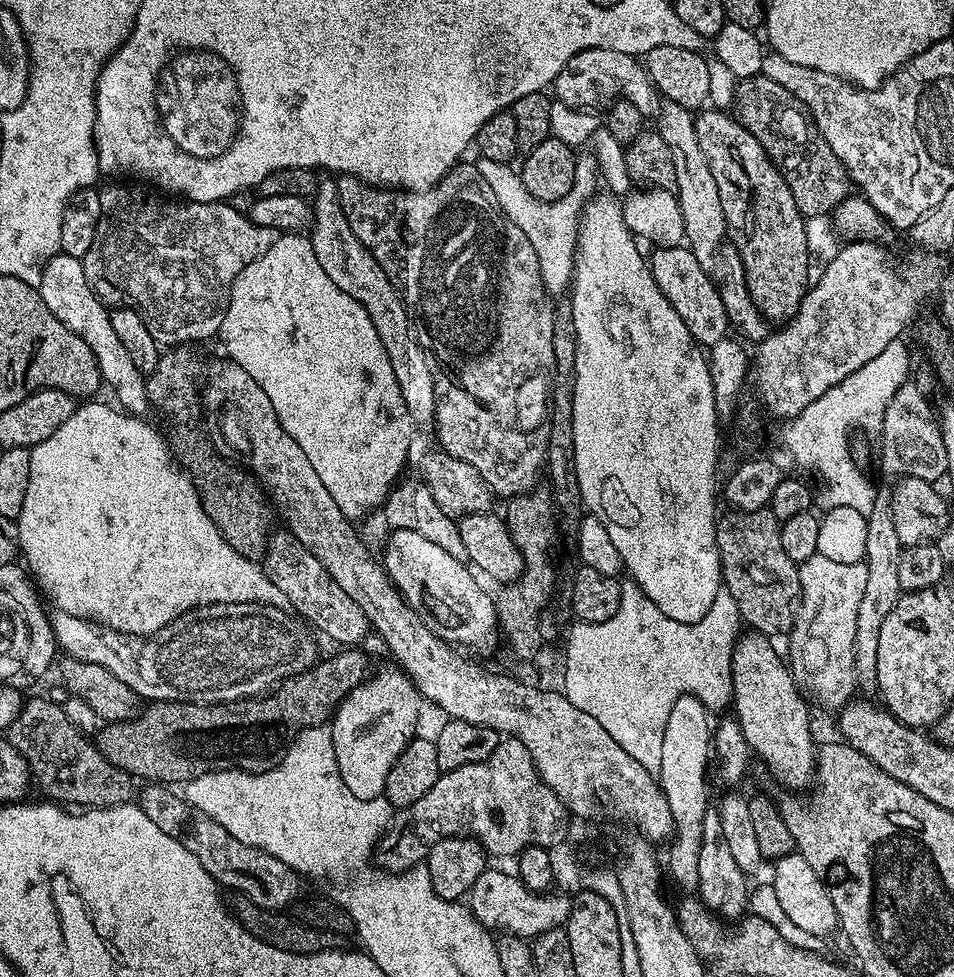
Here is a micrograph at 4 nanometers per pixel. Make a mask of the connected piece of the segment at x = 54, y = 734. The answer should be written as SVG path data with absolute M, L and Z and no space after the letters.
M36 696L33 700L23 701L18 718L6 730L6 738L13 744L25 760L28 761L31 779L45 792L47 799L52 802L59 802L64 806L83 806L89 808L117 808L119 804L127 804L133 799L134 778L123 768L114 766L102 754L102 750L96 748L91 739L88 740L72 725L72 720L52 700L43 700Z

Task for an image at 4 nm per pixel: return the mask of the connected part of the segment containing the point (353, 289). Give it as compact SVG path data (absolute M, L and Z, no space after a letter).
M335 179L319 181L313 201L313 216L308 234L314 256L321 263L322 270L330 277L330 282L349 294L363 306L370 315L374 330L386 349L394 378L398 381L402 398L405 399L409 419L416 425L428 427L435 421L436 395L434 394L435 371L427 351L418 340L412 339L412 319L404 304L403 295L395 281L389 279L373 255L354 237L350 224L342 211Z

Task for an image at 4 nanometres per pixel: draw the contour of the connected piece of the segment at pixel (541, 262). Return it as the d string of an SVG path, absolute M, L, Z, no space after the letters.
M480 156L475 171L494 190L494 199L504 215L510 218L530 238L530 246L534 246L534 254L538 254L538 266L542 274L542 282L549 293L560 292L569 287L576 266L576 235L580 229L580 213L590 196L590 192L581 186L573 186L570 194L558 198L554 202L546 202L534 198L530 190L520 181L512 164L490 162L490 158Z

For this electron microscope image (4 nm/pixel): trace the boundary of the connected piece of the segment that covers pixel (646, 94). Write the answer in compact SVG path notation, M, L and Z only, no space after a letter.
M587 48L579 52L574 58L570 58L568 65L556 75L554 81L555 88L555 99L564 103L567 107L575 109L596 110L600 108L598 107L599 104L605 103L604 105L607 105L620 97L631 100L645 118L655 117L662 107L662 97L653 86L652 79L648 76L647 67L635 56L622 54L614 50L606 50L605 48Z

